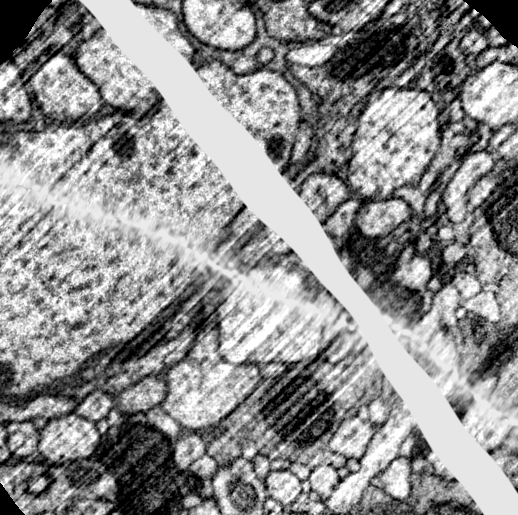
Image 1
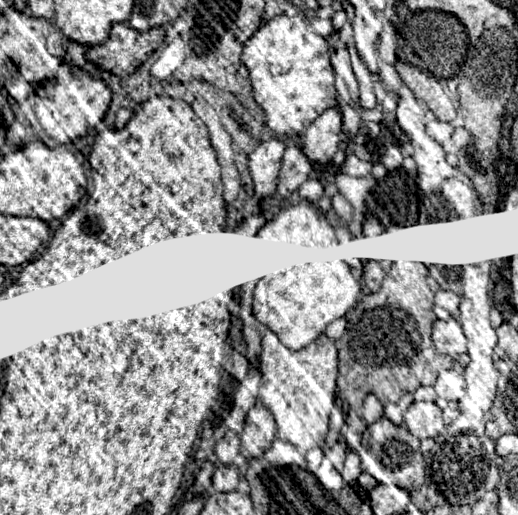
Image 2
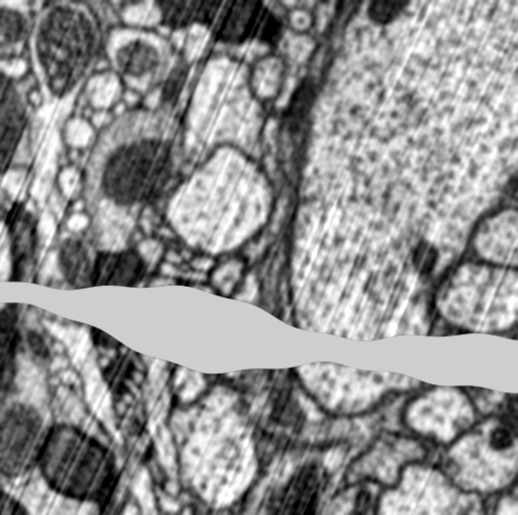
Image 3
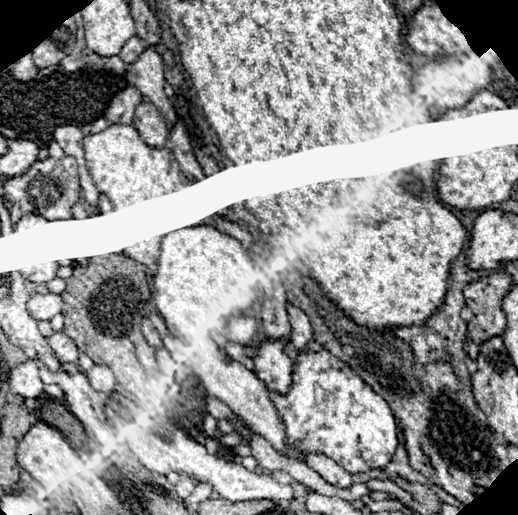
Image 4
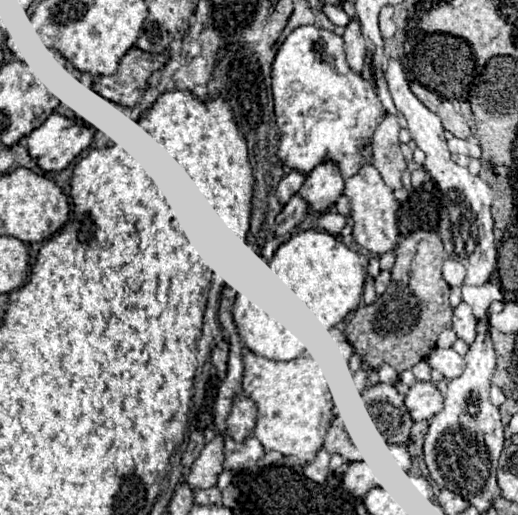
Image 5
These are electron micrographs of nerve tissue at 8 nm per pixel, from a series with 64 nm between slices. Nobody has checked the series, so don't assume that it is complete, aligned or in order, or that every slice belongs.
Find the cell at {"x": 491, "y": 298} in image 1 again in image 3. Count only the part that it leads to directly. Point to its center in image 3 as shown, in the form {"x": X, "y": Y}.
{"x": 59, "y": 361}

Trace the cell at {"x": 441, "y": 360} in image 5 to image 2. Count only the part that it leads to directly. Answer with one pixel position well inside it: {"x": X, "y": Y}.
{"x": 451, "y": 386}

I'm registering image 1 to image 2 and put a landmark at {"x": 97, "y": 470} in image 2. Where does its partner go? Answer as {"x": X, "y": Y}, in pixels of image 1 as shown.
{"x": 10, "y": 296}

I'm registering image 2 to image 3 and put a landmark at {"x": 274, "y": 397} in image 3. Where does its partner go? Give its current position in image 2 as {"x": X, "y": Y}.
{"x": 235, "y": 118}

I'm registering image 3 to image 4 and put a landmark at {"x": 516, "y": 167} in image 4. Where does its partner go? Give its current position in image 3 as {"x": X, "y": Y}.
{"x": 513, "y": 316}

